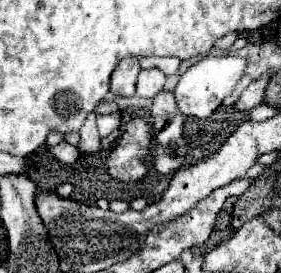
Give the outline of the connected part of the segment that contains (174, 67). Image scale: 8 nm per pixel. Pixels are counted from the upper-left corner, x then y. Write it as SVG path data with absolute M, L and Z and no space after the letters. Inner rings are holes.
M142 58L140 64L142 64L142 68L158 68L166 76L172 76L178 72L180 60L178 58Z

